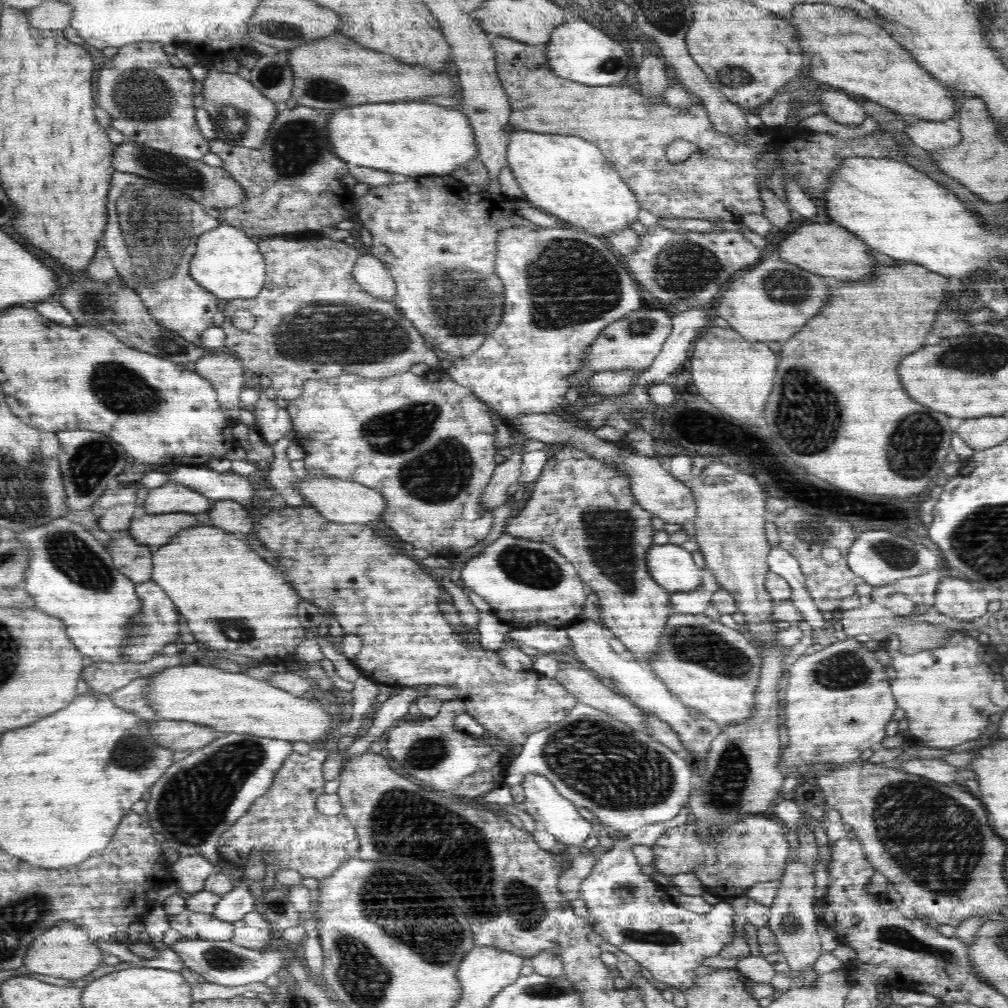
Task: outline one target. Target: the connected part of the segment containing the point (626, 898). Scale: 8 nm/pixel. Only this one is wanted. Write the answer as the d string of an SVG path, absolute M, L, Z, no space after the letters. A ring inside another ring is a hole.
M618 840L612 850L601 852L592 872L582 880L579 891L593 929L639 962L662 987L672 986L683 993L690 990L698 978L696 970L703 965L704 958L720 954L734 940L734 909L728 900L712 905L710 912L705 915L678 906L666 893L665 887L654 883L650 876L642 872L642 865L632 851L630 840Z

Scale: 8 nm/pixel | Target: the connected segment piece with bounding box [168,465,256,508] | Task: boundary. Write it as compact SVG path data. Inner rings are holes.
M207 466L174 467L169 476L170 483L181 484L206 495L211 501L234 501L242 506L252 506L256 490L252 487L248 476L240 476L232 470L223 473Z

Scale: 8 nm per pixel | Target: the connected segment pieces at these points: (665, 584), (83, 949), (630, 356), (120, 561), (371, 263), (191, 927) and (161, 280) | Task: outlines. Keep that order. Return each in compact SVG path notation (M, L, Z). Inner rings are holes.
M652 546L646 565L652 579L670 593L694 590L702 585L703 570L694 563L694 556L681 546Z
M58 922L56 926L50 927L50 930L43 931L38 938L34 938L34 942L30 942L30 946L27 947L24 967L29 972L76 980L103 966L104 954L97 942L91 941L88 933L74 924L74 922Z
M664 310L630 311L610 326L583 350L583 365L592 371L646 370L662 350L662 344L672 333L672 318Z
M114 532L110 546L104 546L113 566L135 583L146 582L153 574L153 548L140 546L127 532Z
M363 254L356 260L352 276L366 292L370 292L370 295L392 301L395 294L394 277L390 277L388 272L390 269L386 269L382 261L371 254Z
M187 908L178 914L178 918L168 918L168 921L170 928L177 930L183 938L231 940L235 929L231 922L220 920L213 914L194 912Z
M115 171L110 184L108 228L103 241L123 284L142 297L147 312L163 329L178 334L205 353L214 352L201 346L201 337L212 325L221 304L219 298L194 282L189 269L198 238L222 221L211 217L207 208L183 193L149 178Z

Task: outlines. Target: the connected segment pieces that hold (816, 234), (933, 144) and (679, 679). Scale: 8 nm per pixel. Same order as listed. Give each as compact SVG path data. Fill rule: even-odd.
M835 223L802 224L794 234L790 234L778 248L780 259L800 266L804 270L823 276L834 276L844 282L864 279L874 270L871 248L854 236L854 233Z
M911 118L907 119L903 128L906 136L910 137L916 146L927 151L958 146L959 129L946 121L932 122Z
M672 614L666 620L666 628L658 640L658 650L654 658L650 658L650 668L658 676L670 692L678 695L684 705L698 709L716 724L726 726L727 723L742 722L750 718L754 710L754 690L759 686L762 657L758 646L746 639L746 635L738 629L726 627L720 621L713 621L706 614ZM682 628L704 630L704 632L680 632Z

